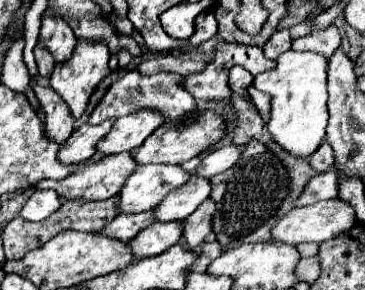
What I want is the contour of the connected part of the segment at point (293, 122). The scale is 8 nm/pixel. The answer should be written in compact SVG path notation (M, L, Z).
M288 49L276 59L276 69L264 71L254 77L252 85L270 95L270 121L268 131L272 133L274 141L280 143L286 151L298 157L312 155L318 145L324 141L326 123L328 123L328 57L320 57L320 53L308 51L294 51Z

